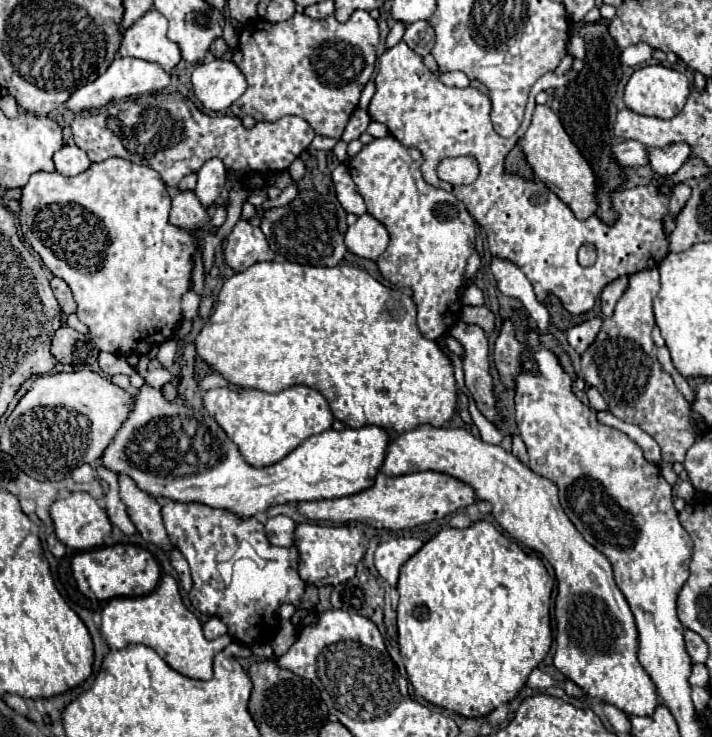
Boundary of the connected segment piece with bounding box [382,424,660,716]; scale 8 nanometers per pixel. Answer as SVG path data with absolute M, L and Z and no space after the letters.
M430 424L392 438L382 464L382 472L388 476L424 470L450 474L474 488L478 500L492 504L494 520L512 538L552 564L558 582L554 610L558 648L554 666L586 694L620 708L628 716L654 714L660 698L650 676L638 662L638 630L634 614L614 582L608 558L594 550L566 518L554 482L534 474L500 446L474 438L464 428L434 428Z

